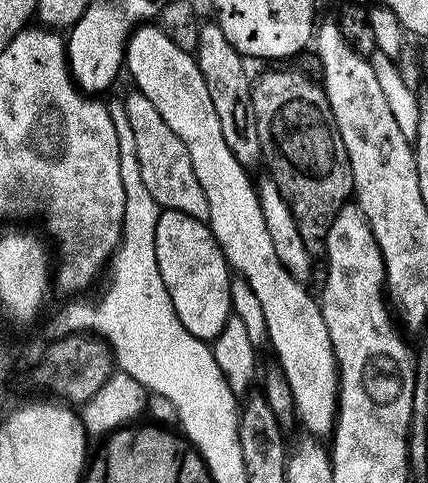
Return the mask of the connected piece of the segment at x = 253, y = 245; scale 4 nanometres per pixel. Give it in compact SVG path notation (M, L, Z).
M145 22L134 27L129 43L125 46L124 67L127 76L134 80L136 91L142 92L155 110L159 110L163 122L179 134L179 142L187 146L187 154L191 154L191 166L195 170L195 178L199 178L199 186L203 186L203 194L207 194L207 206L209 207L208 225L213 231L214 238L225 255L225 261L230 269L240 279L251 286L251 294L259 298L259 306L263 310L263 318L267 318L267 344L277 355L276 363L281 366L287 382L290 383L291 394L294 395L296 419L305 427L308 435L325 438L333 431L333 425L337 418L337 386L339 377L337 374L337 359L331 346L331 338L327 334L327 322L323 322L320 303L309 297L306 285L296 280L293 275L279 262L275 255L275 245L271 242L271 234L267 234L267 222L263 222L263 210L259 206L257 189L254 181L249 181L250 173L240 164L239 160L231 154L226 139L222 135L222 127L219 126L218 115L215 114L214 103L207 92L207 84L200 66L197 65L194 53L184 52L167 34L163 34L160 26Z

